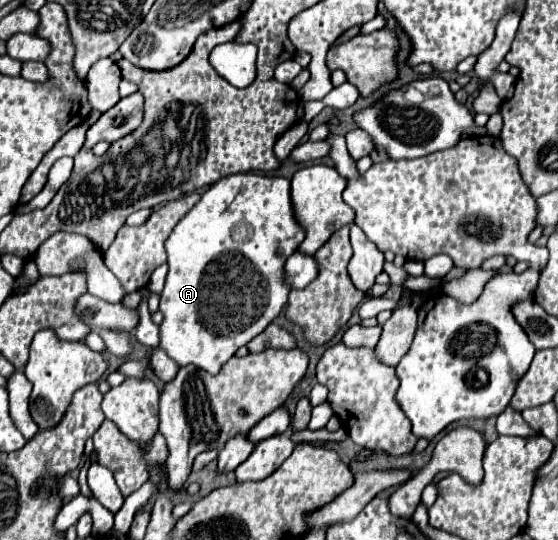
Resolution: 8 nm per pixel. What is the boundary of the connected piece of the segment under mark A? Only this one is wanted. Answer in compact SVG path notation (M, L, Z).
M238 173L210 185L166 241L168 277L160 295L164 321L160 323L158 347L180 367L192 363L216 375L224 361L262 333L286 305L290 289L284 283L284 261L296 251L302 239L304 229L294 219L288 179L264 173Z

